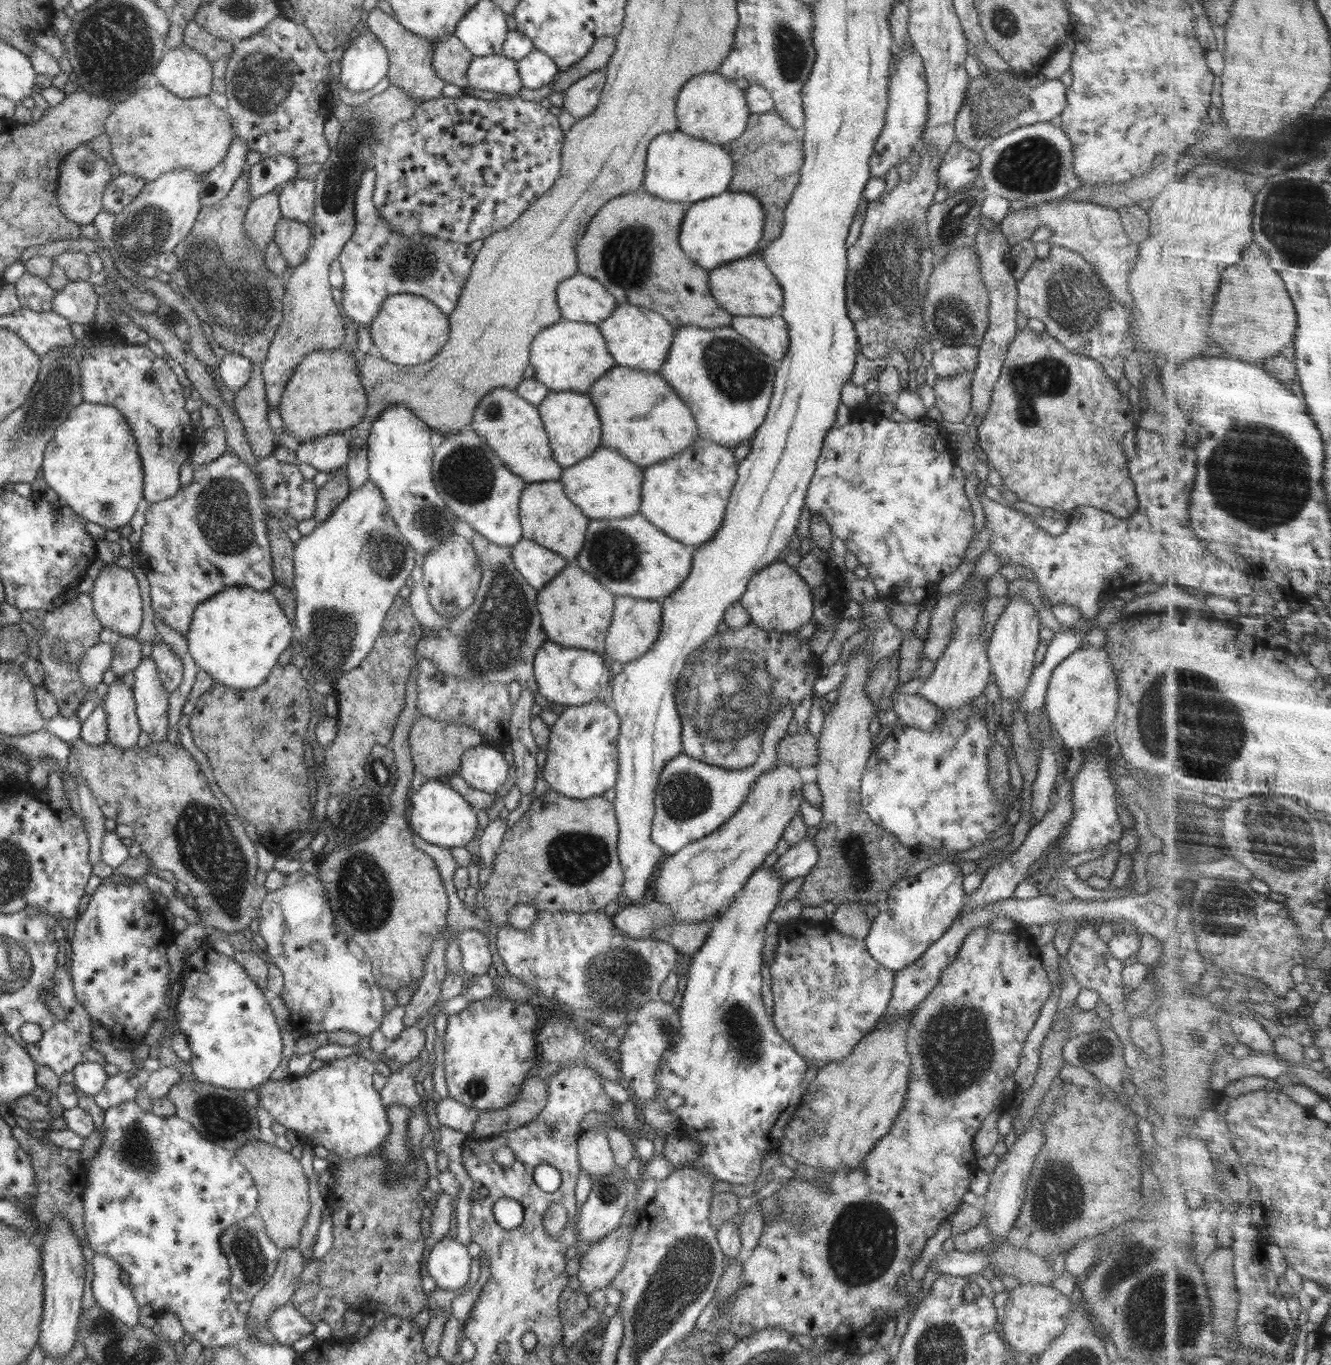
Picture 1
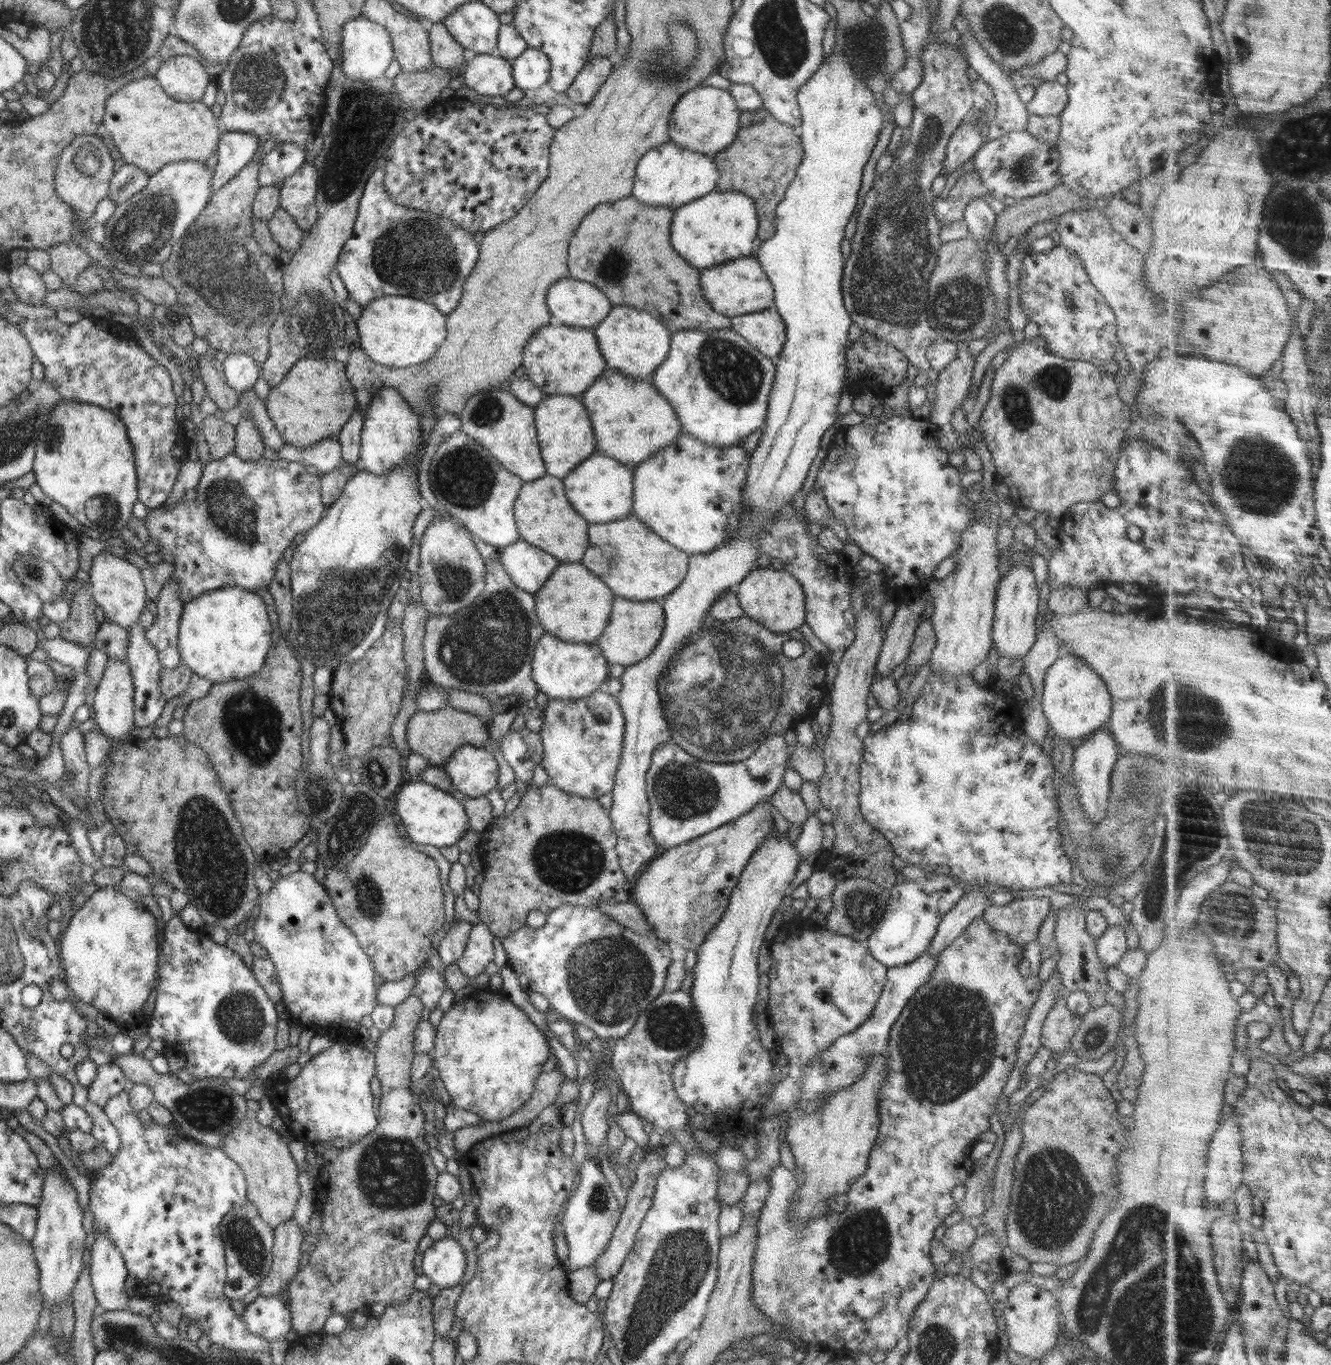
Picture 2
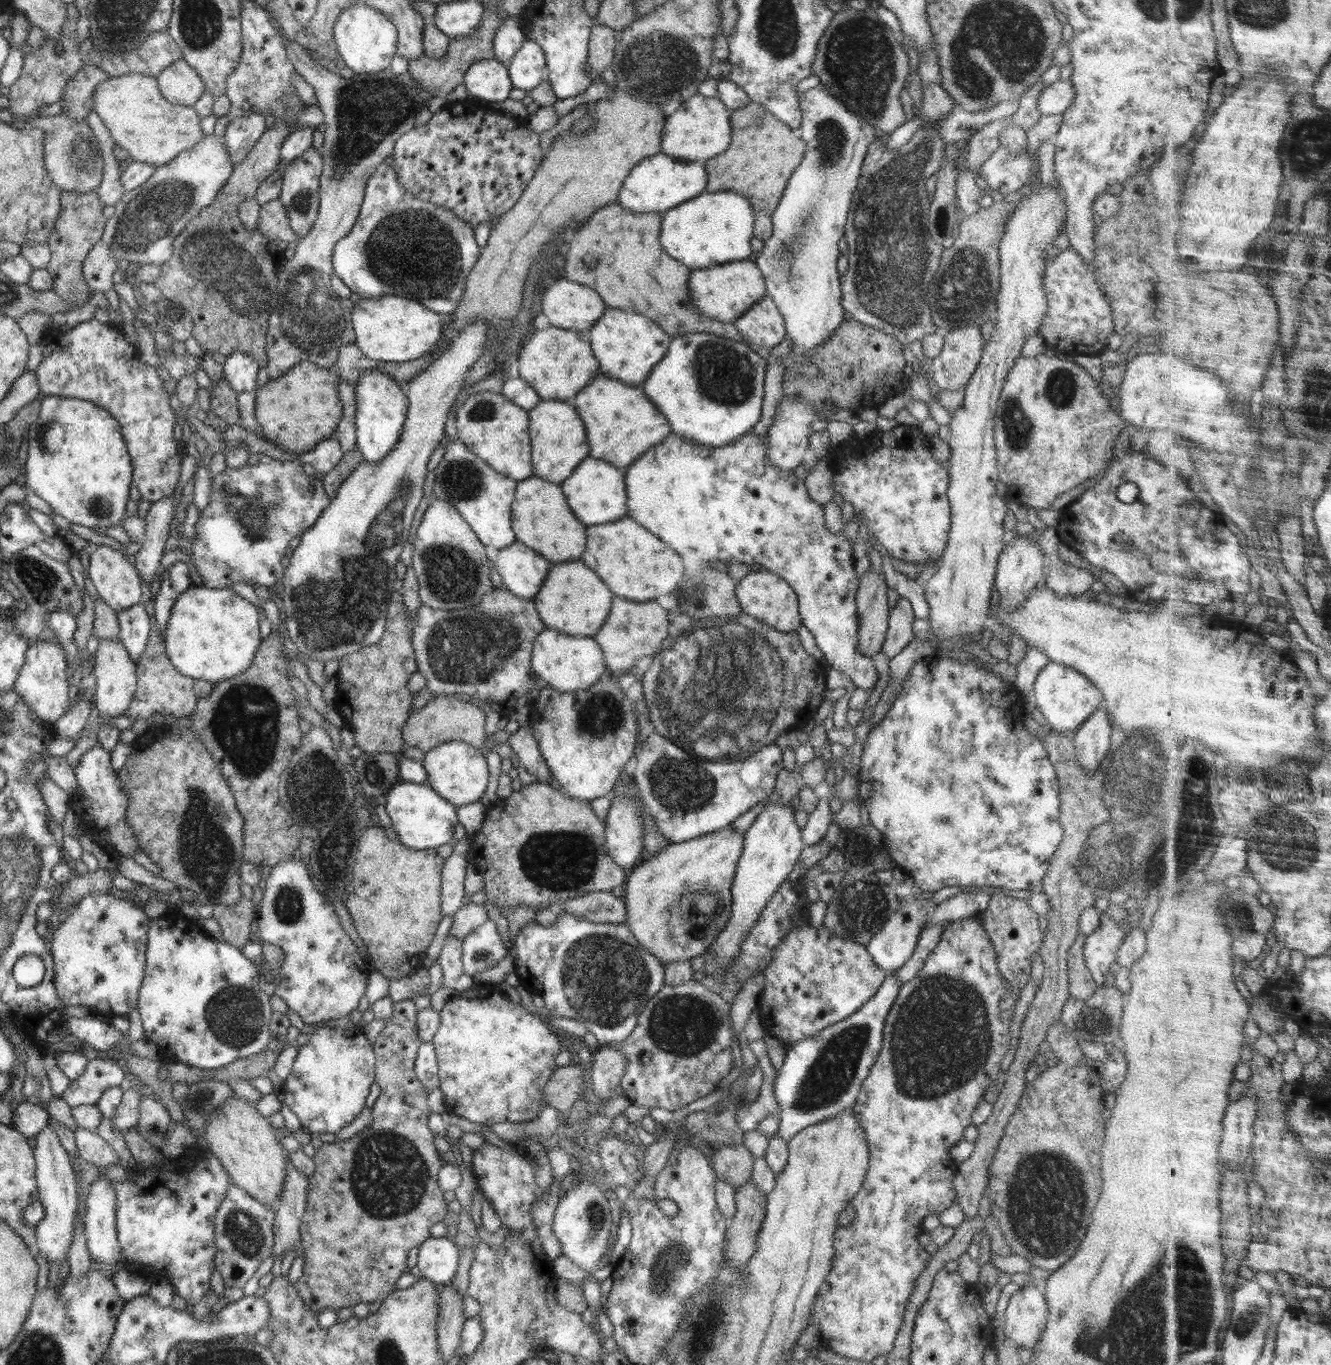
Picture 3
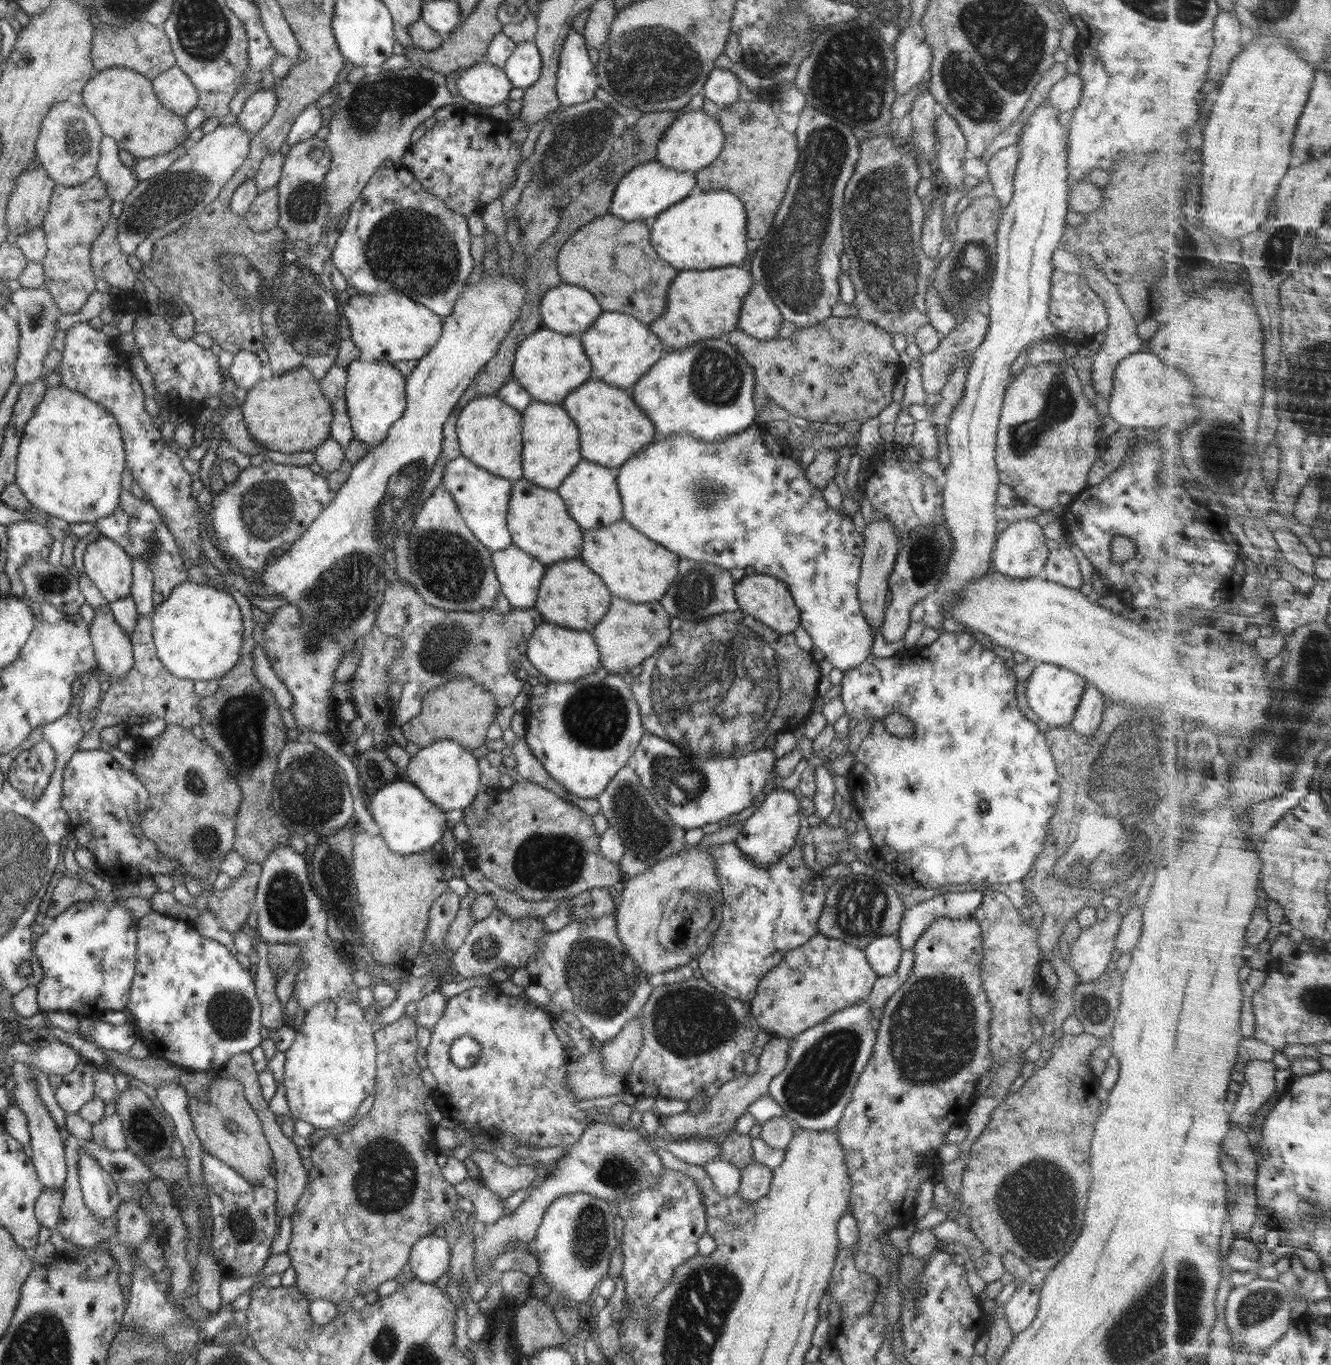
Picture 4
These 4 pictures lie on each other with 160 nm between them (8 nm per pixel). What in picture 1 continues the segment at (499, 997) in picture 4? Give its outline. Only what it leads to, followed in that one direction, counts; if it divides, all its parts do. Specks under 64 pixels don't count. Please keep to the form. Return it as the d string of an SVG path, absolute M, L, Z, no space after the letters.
M496 996L472 1001L468 1008L447 1018L444 1038L444 1072L449 1097L464 1106L482 1110L502 1110L519 1096L527 1072L539 1064L537 1034L538 1017L533 1004L505 1001Z

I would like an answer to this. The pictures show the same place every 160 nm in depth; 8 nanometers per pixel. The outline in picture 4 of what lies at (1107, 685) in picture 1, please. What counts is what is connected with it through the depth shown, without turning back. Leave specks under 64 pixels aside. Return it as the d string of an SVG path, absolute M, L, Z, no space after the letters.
M1036 663L1034 670L1026 680L1026 700L1038 718L1042 718L1052 727L1062 726L1060 724L1066 725L1073 719L1086 685L1088 685L1086 679L1071 670L1058 665Z

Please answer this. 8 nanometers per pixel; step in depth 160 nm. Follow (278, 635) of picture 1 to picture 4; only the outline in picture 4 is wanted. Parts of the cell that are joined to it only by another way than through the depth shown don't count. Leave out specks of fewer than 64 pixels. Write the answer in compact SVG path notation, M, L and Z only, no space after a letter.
M186 580L172 589L168 598L153 608L151 615L153 641L160 662L178 678L193 680L216 680L238 662L244 624L240 607L234 597L218 586L209 587L206 584Z

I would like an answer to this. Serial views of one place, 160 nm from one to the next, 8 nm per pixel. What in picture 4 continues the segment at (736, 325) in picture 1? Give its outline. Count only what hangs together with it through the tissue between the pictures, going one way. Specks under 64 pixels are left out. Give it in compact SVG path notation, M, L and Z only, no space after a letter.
M754 283L742 300L737 329L756 340L774 340L779 337L778 330L784 319L768 292L760 284Z

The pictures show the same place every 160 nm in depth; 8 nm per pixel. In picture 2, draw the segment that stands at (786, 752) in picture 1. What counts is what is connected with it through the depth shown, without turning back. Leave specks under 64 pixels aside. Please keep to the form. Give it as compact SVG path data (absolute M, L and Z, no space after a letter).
M797 743L790 749L792 749L792 752L789 752L789 767L794 768L804 781L818 784L825 772L823 750L818 748L816 743L811 747Z

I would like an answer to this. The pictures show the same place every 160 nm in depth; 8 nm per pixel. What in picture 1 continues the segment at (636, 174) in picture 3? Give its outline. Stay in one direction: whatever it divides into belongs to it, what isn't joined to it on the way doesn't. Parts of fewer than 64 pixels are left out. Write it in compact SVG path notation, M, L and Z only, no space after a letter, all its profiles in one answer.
M678 130L663 132L648 145L642 189L662 200L691 204L726 191L734 173L734 161L720 144Z

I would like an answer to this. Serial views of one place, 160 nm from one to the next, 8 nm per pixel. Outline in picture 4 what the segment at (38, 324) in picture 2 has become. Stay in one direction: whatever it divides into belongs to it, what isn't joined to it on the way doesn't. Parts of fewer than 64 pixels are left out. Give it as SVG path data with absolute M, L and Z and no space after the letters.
M78 322L68 328L66 332L66 344L62 353L62 363L56 368L62 374L60 386L68 390L82 393L86 398L100 404L108 413L112 414L119 424L125 450L126 467L131 470L133 480L138 482L144 494L150 498L153 506L162 513L165 527L174 535L177 548L183 558L184 566L187 570L192 565L200 565L200 556L203 553L202 540L200 539L200 517L198 501L192 496L192 477L184 469L178 452L173 452L169 445L164 445L160 440L160 427L152 422L152 415L146 411L146 398L142 386L130 368L130 354L123 350L118 352L115 346L116 339L103 334L102 330L91 328L88 322Z

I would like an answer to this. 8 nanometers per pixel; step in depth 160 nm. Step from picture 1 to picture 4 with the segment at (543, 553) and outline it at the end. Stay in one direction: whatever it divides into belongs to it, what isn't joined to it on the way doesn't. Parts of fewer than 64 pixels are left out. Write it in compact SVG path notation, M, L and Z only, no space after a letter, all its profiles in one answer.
M514 544L505 550L492 552L491 559L509 606L520 609L534 607L546 565Z

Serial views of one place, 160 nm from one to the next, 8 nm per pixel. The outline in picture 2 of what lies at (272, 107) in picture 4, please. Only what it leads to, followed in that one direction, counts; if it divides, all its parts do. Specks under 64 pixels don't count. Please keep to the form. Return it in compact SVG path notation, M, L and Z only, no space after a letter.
M224 131L217 144L218 163L211 178L212 192L237 176L260 153L260 140L252 133Z

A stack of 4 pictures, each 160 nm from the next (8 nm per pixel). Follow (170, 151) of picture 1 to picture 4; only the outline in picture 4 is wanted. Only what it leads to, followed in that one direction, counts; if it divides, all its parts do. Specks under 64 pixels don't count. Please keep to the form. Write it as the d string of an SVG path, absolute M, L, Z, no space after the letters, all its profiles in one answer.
M112 67L97 72L81 91L83 104L100 123L101 131L112 137L119 149L133 154L136 159L152 158L190 142L185 117L168 110L156 96L151 79L122 67Z

